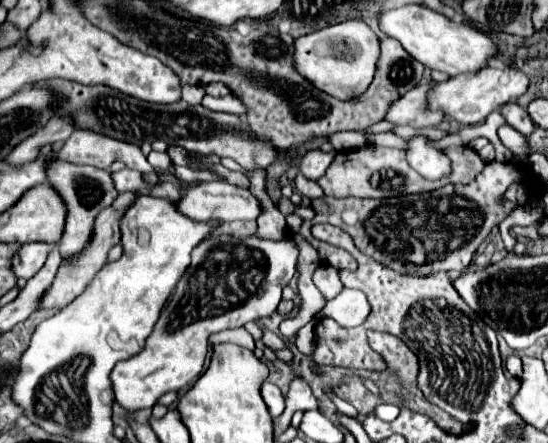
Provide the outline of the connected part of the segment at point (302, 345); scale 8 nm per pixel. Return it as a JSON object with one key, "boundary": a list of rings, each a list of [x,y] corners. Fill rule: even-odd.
{"boundary":[[[311,320],[309,324],[305,324],[299,334],[297,334],[297,348],[307,354],[307,352],[313,352],[315,348],[315,334],[313,334],[313,328],[315,328],[315,322]]]}

